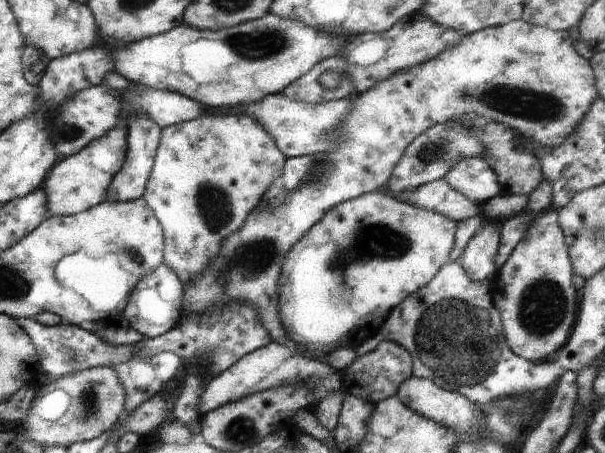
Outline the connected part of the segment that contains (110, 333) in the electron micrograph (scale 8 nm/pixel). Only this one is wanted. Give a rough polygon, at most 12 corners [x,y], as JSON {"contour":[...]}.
{"contour":[[122,312],[80,326],[113,345],[134,346],[144,338]]}

